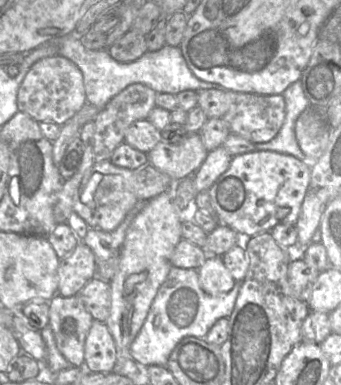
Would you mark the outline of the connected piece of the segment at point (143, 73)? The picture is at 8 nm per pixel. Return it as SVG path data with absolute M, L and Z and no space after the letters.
M70 34L56 40L57 55L71 60L82 72L86 102L99 108L104 107L114 96L134 83L144 84L156 93L176 95L184 90L223 89L216 83L198 79L189 69L178 46L165 45L155 52L147 51L135 61L122 63L114 60L108 49L90 50L80 42L77 34Z

